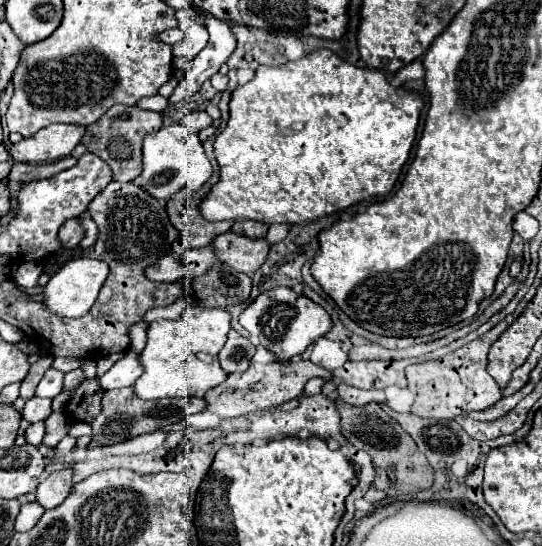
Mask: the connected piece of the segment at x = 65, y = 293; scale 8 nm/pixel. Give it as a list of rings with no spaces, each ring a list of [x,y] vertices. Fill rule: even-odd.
[[[80,257],[80,259],[72,259],[68,261],[56,275],[52,275],[52,279],[46,283],[44,287],[44,305],[62,315],[62,317],[82,317],[90,311],[90,307],[94,305],[100,287],[104,285],[106,277],[110,275],[110,269],[104,261],[98,259],[90,259],[90,257]]]

